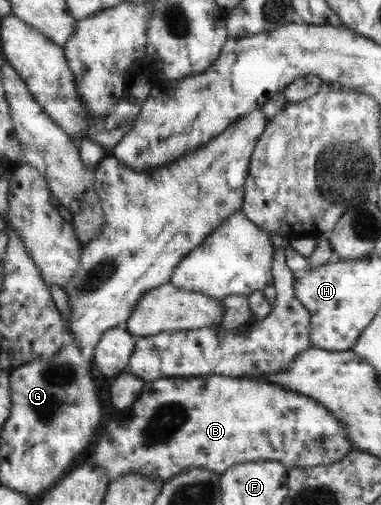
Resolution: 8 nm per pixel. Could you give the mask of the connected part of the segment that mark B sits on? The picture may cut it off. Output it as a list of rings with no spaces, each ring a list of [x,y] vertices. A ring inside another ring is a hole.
[[[218,374],[200,377],[174,375],[172,377],[164,377],[162,379],[144,382],[140,397],[138,397],[130,407],[118,411],[118,413],[114,415],[114,419],[110,419],[110,421],[106,423],[104,433],[98,437],[98,443],[96,443],[96,447],[94,447],[94,453],[92,453],[89,463],[97,466],[110,478],[109,482],[115,481],[116,478],[122,478],[127,474],[135,474],[142,478],[158,479],[158,482],[164,484],[166,481],[169,481],[170,478],[174,478],[176,475],[182,474],[185,470],[191,468],[205,470],[222,476],[233,466],[258,460],[277,461],[288,469],[292,467],[302,467],[306,469],[317,467],[318,465],[329,465],[330,463],[337,463],[337,461],[342,460],[352,449],[355,449],[355,446],[346,439],[342,423],[340,423],[330,411],[326,411],[326,407],[322,407],[322,405],[316,403],[314,399],[306,397],[306,395],[294,393],[294,391],[290,391],[290,389],[282,389],[282,387],[278,387],[278,385],[270,385],[270,383],[266,383],[266,381],[262,381],[262,379],[259,378],[231,378],[230,376]]]

